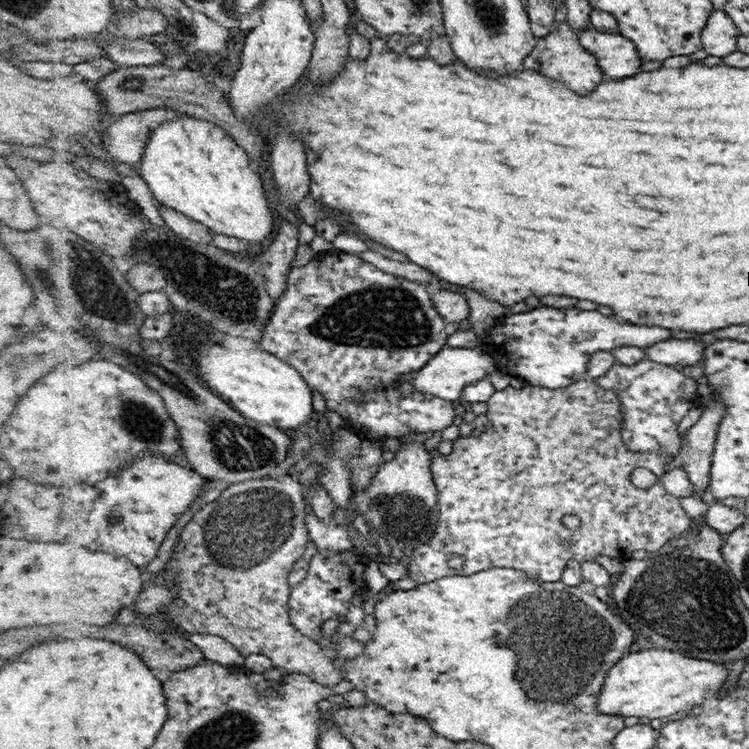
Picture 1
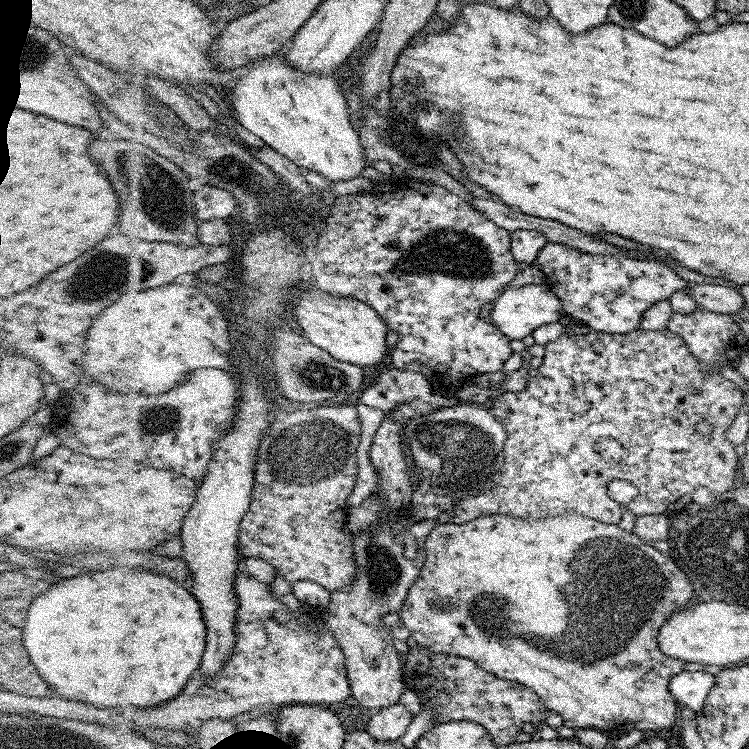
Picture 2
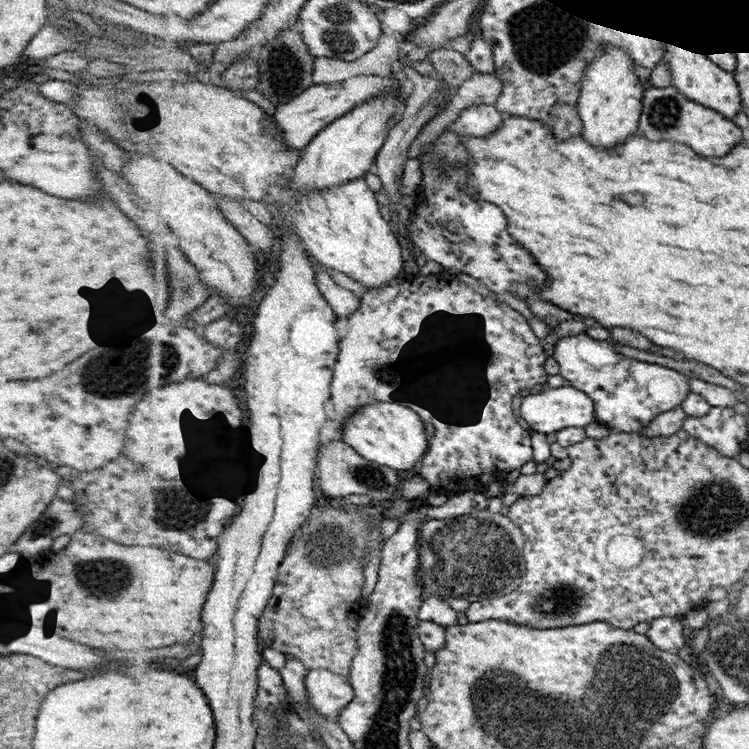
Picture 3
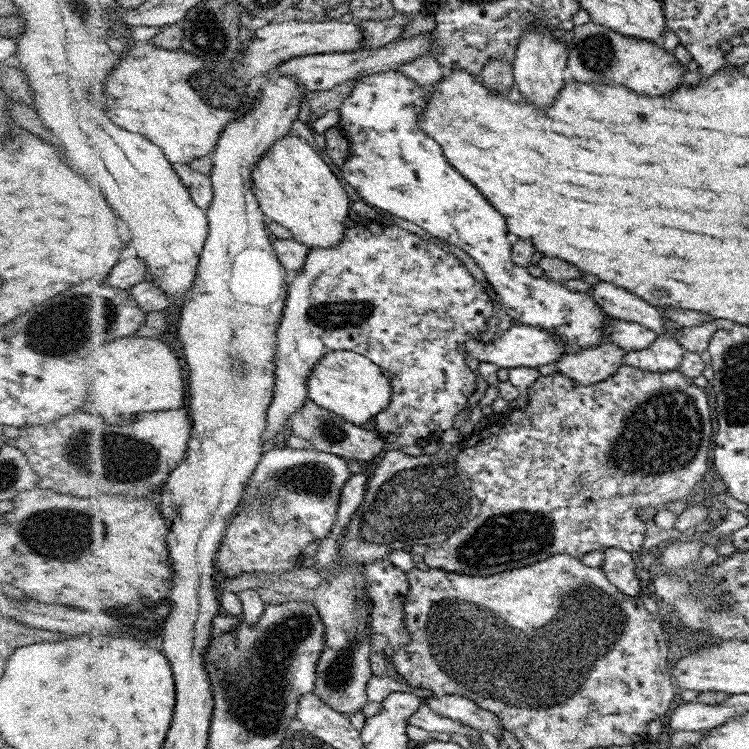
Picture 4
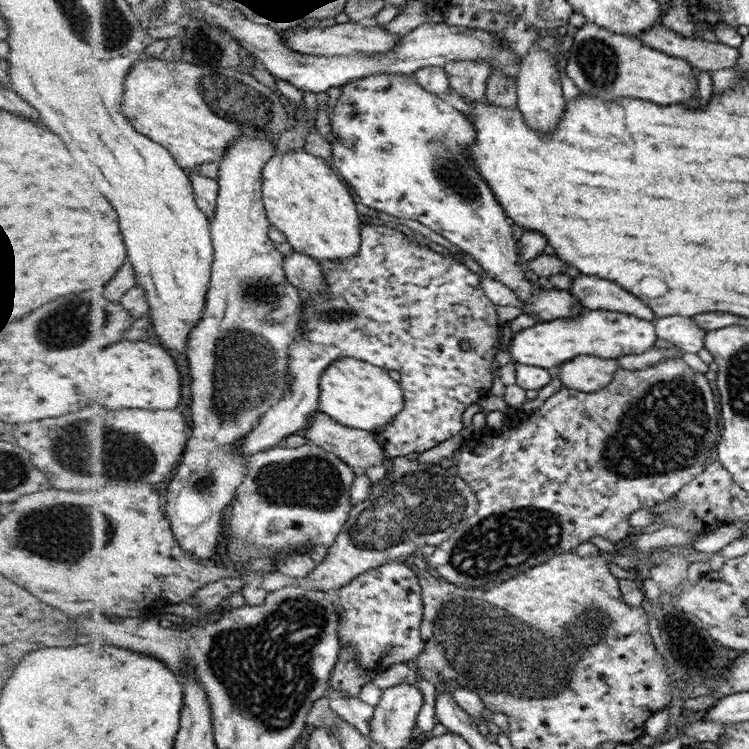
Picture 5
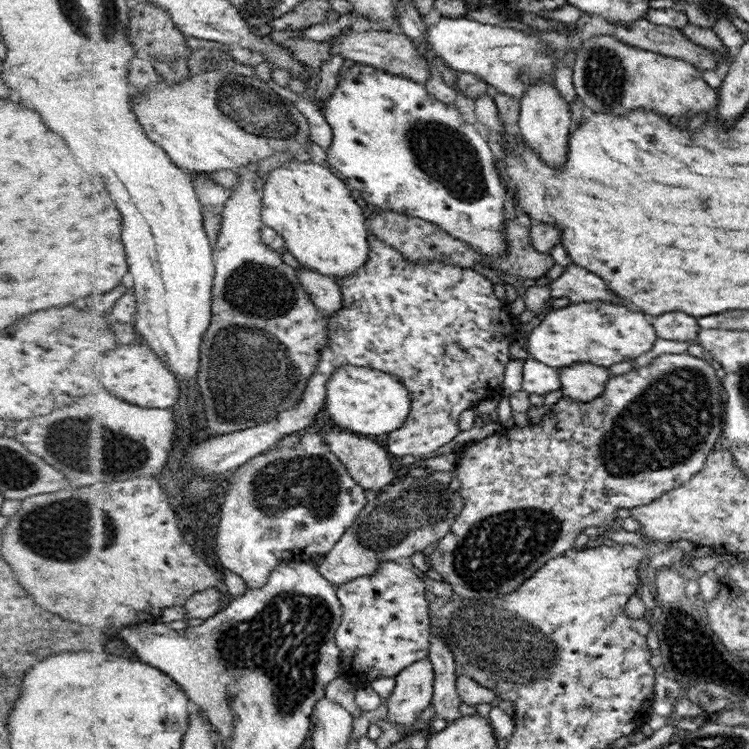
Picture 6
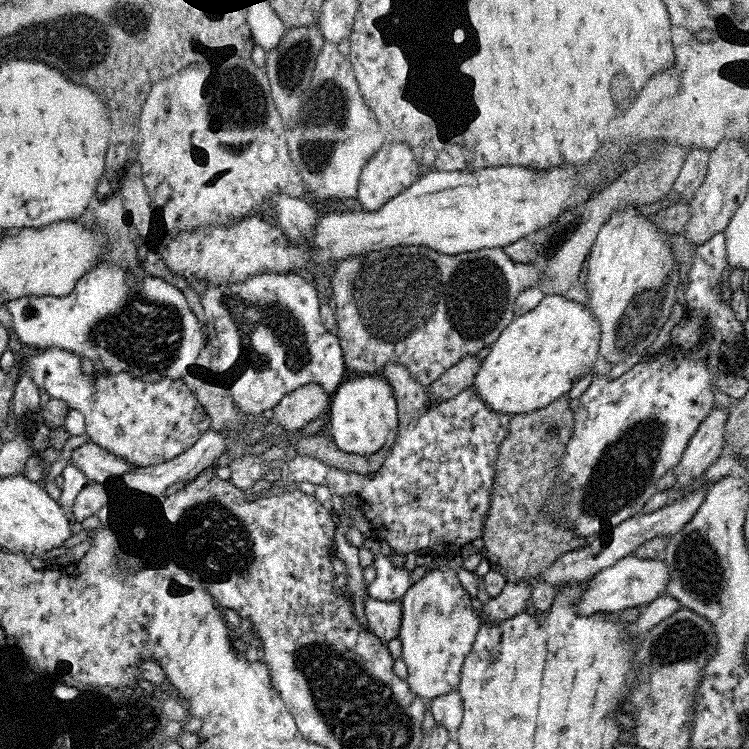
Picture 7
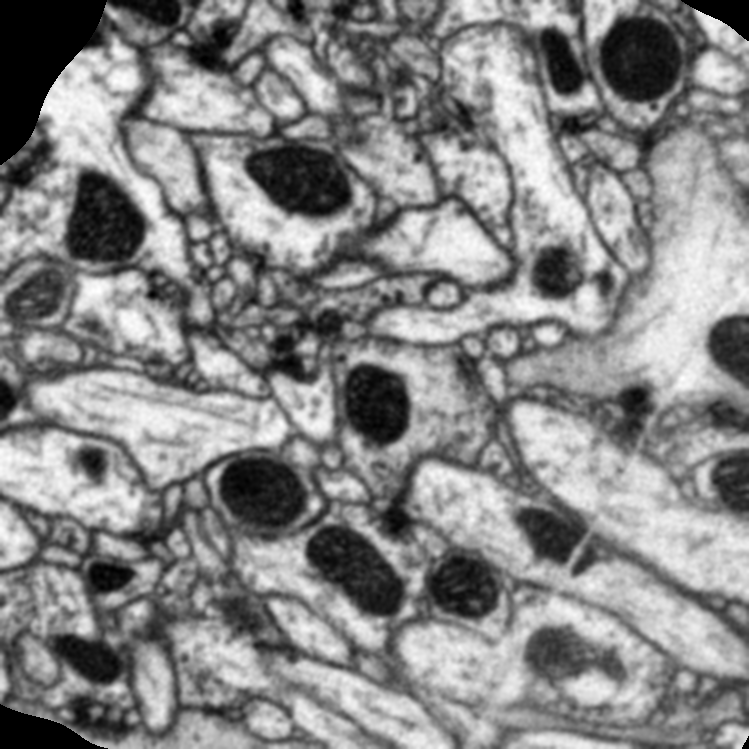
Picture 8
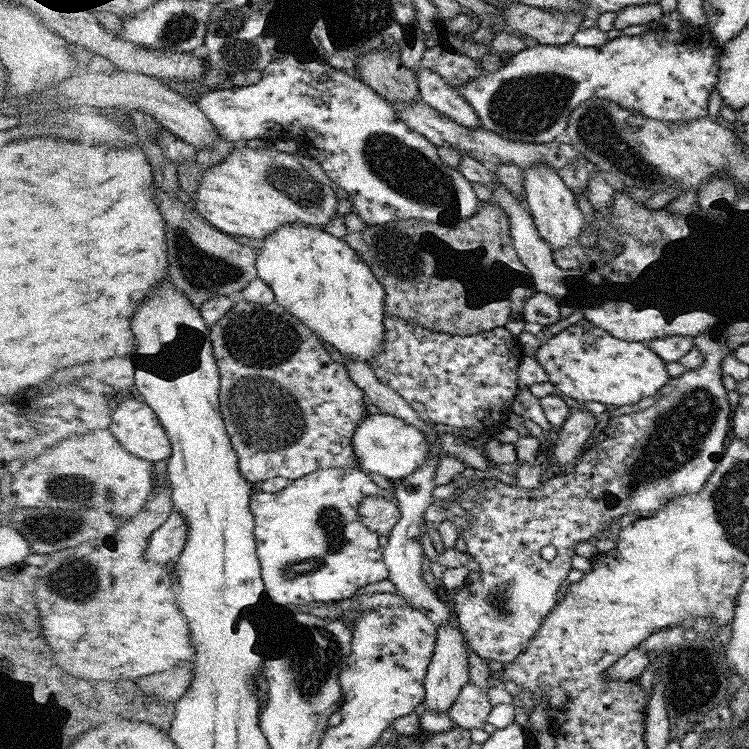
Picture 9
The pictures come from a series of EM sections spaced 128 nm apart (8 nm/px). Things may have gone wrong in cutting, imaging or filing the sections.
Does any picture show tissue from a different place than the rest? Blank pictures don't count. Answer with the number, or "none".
8

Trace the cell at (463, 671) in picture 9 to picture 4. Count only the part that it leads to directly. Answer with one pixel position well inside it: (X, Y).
(385, 736)

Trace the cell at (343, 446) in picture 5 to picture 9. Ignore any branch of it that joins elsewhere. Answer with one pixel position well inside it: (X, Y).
(378, 514)

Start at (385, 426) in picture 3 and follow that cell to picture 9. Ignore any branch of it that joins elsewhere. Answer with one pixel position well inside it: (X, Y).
(385, 444)

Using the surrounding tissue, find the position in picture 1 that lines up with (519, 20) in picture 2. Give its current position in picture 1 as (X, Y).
(438, 82)

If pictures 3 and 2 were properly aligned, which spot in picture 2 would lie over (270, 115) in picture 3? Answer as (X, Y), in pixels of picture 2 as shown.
(243, 22)

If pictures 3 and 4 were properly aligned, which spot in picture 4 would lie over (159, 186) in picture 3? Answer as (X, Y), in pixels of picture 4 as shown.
(93, 140)

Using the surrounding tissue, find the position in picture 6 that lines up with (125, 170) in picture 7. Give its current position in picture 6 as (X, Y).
(129, 641)

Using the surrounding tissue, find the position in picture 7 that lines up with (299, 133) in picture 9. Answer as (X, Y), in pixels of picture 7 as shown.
(678, 344)

